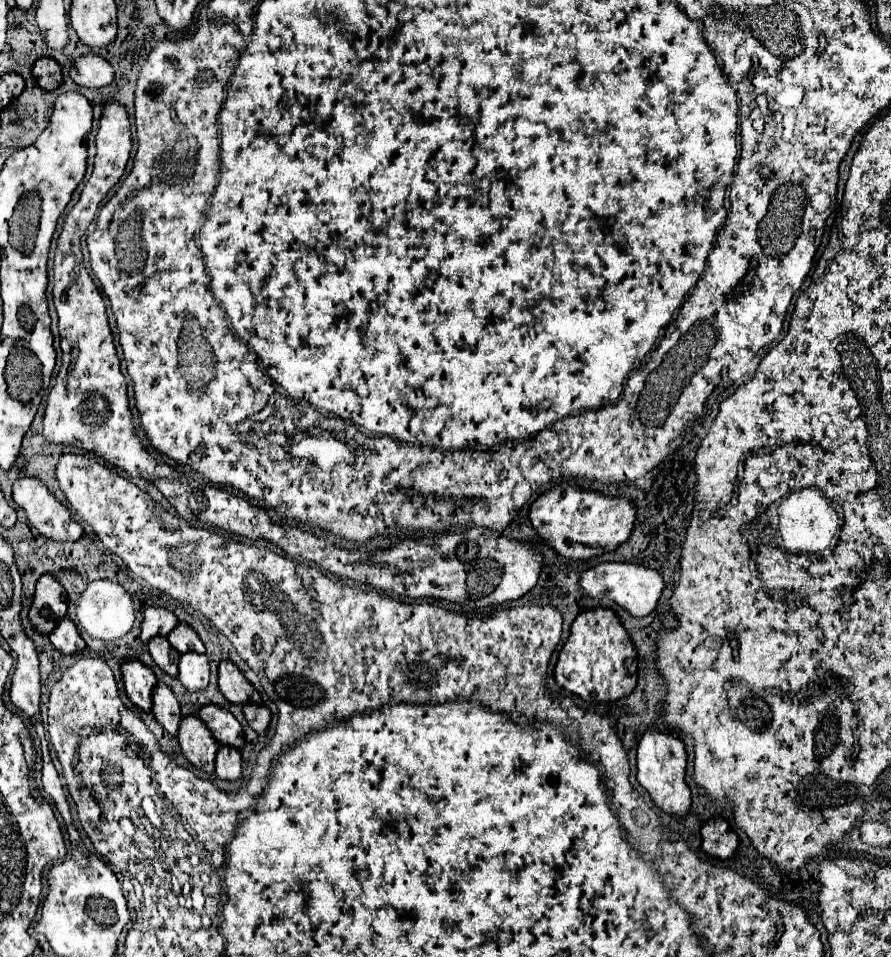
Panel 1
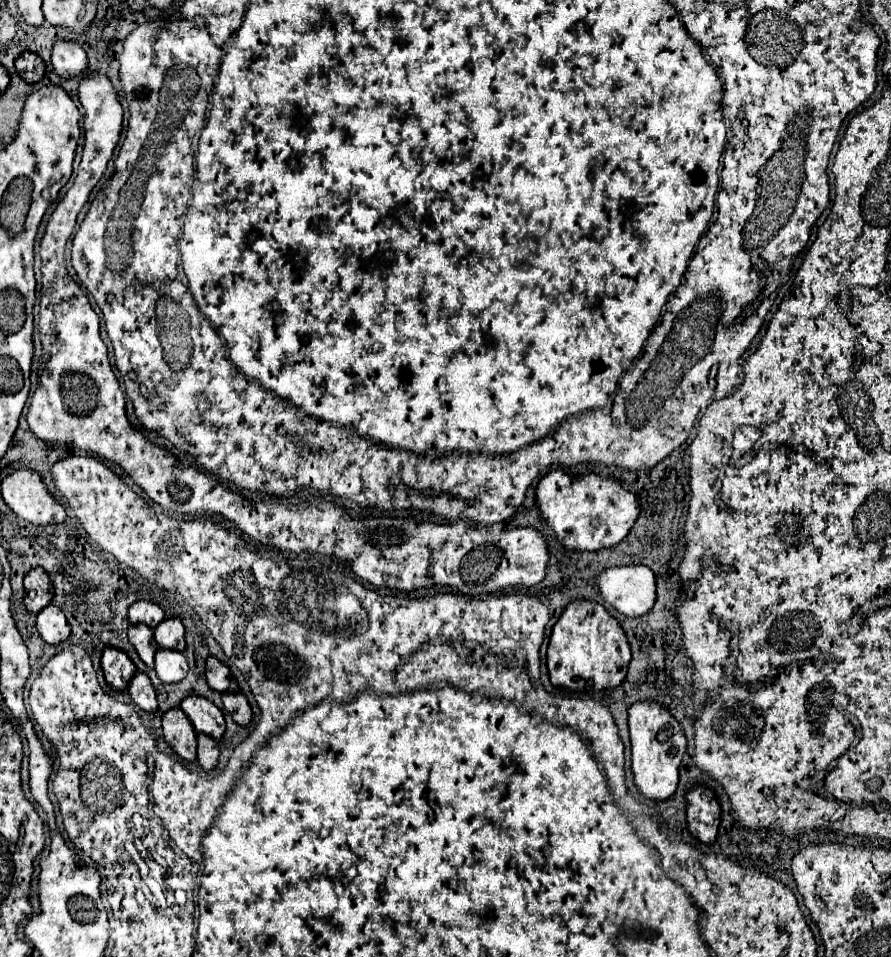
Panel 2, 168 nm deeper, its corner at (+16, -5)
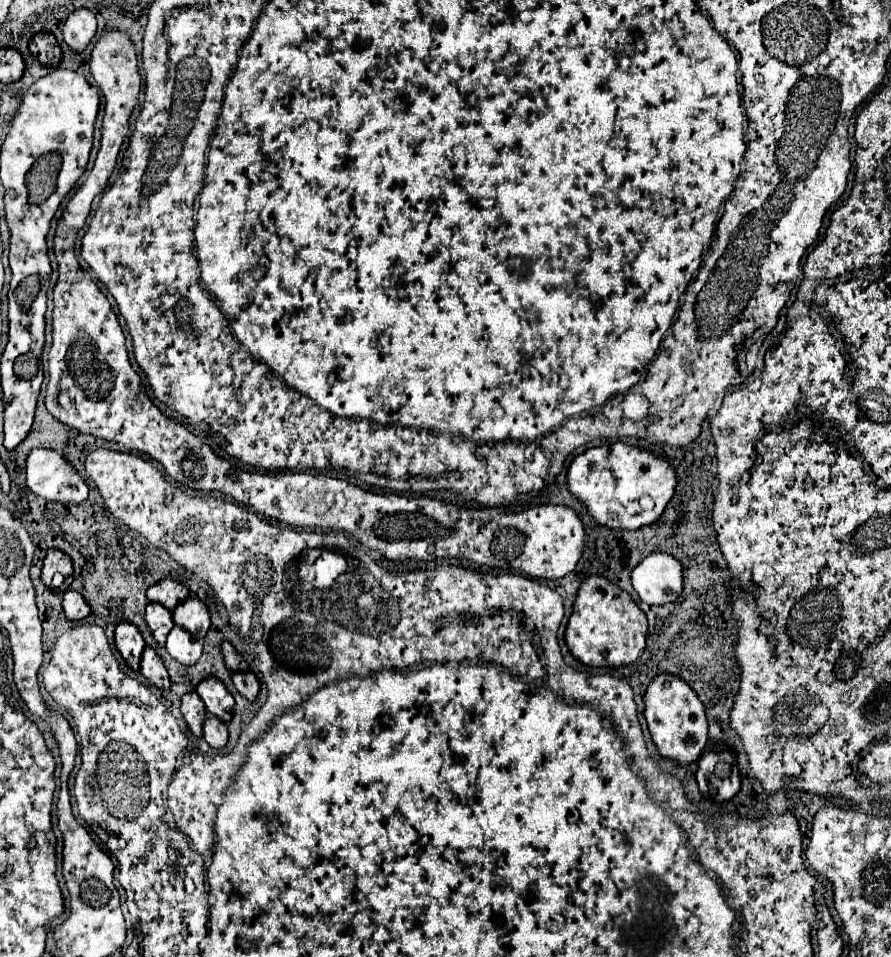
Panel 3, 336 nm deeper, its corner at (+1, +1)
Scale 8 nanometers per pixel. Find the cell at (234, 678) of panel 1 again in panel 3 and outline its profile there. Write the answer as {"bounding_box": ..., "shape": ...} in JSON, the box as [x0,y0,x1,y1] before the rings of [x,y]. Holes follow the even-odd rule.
{"bounding_box":[221,642,247,670],"shape":[[[223,642],[221,644],[221,648],[223,648],[223,656],[225,656],[225,664],[227,664],[227,668],[229,670],[247,670],[247,664],[243,662],[243,658],[241,658],[241,654],[233,648],[233,644],[231,642]]]}

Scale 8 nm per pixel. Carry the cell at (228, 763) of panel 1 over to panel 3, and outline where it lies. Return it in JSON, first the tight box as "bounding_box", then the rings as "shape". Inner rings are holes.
{"bounding_box":[203,716,227,748],"shape":[[[207,716],[203,722],[203,738],[209,746],[223,748],[227,744],[227,726],[219,718]]]}

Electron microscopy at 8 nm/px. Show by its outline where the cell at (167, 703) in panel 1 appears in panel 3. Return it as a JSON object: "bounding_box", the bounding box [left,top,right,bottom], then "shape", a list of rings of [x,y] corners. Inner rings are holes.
{"bounding_box":[141,648,171,690],"shape":[[[145,648],[143,656],[141,656],[141,674],[151,682],[155,684],[157,688],[163,688],[163,690],[169,690],[171,682],[169,682],[169,674],[167,674],[167,668],[163,666],[163,660],[157,656],[157,652],[153,648]]]}

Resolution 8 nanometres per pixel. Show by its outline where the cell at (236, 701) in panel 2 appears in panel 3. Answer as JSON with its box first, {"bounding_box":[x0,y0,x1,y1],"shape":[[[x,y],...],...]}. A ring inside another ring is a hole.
{"bounding_box":[233,670,259,700],"shape":[[[251,670],[233,672],[233,684],[247,700],[255,700],[257,694],[259,694],[259,680],[257,680],[257,676]]]}

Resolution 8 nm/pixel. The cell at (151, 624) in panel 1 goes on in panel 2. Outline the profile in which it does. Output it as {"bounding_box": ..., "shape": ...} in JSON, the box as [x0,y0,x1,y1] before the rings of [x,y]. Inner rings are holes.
{"bounding_box":[128,602,164,628],"shape":[[[134,602],[130,606],[130,612],[128,612],[128,622],[132,626],[136,624],[146,624],[148,628],[156,628],[160,622],[164,620],[164,610],[158,606],[158,604],[152,604],[152,602]]]}

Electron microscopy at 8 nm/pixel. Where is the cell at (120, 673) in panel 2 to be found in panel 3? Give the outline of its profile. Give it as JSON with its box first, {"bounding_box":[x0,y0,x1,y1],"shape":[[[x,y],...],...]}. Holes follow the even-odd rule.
{"bounding_box":[115,622,145,670],"shape":[[[119,622],[115,628],[115,646],[121,652],[121,656],[125,658],[127,666],[131,670],[139,670],[139,662],[141,662],[141,654],[145,650],[145,640],[139,634],[139,628],[135,628],[135,624],[131,622]]]}

